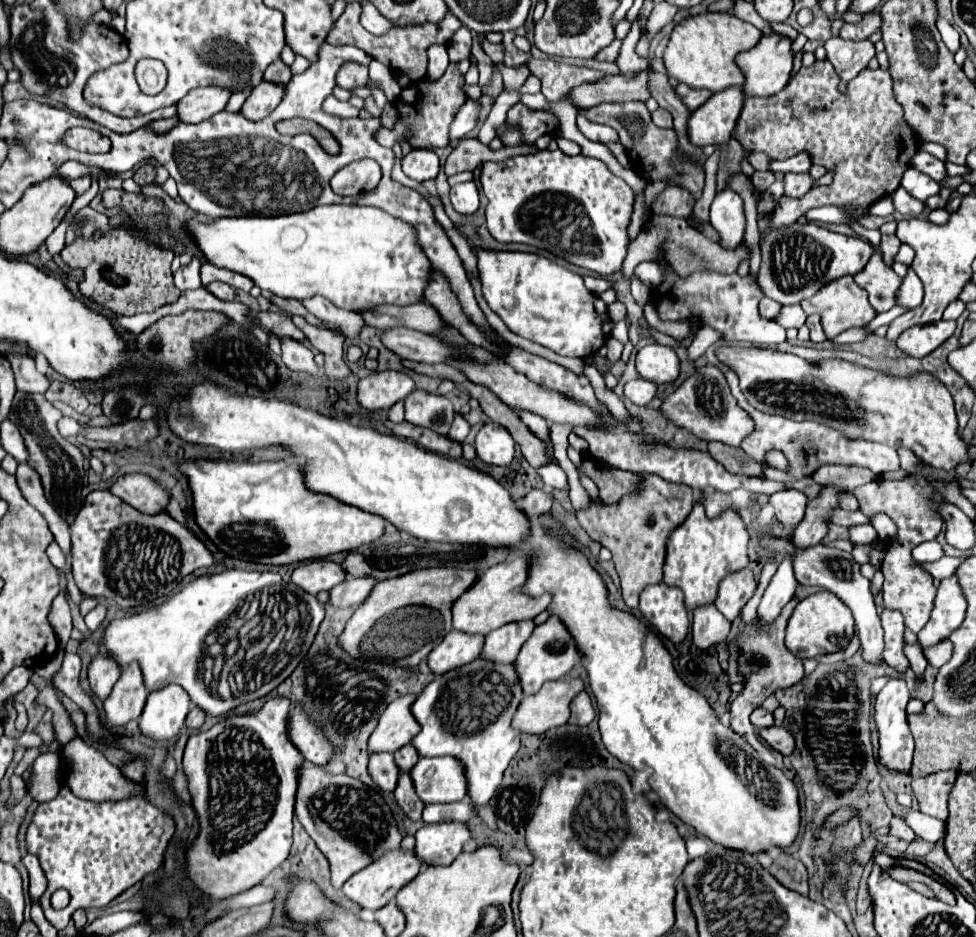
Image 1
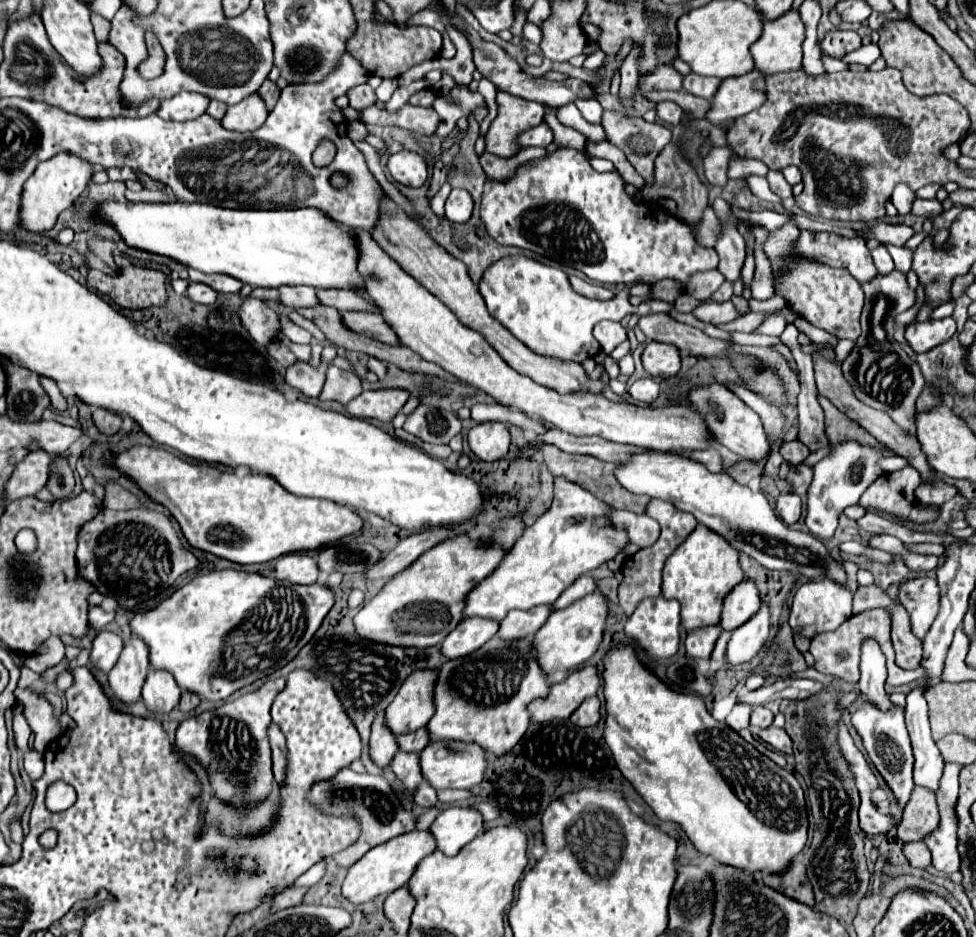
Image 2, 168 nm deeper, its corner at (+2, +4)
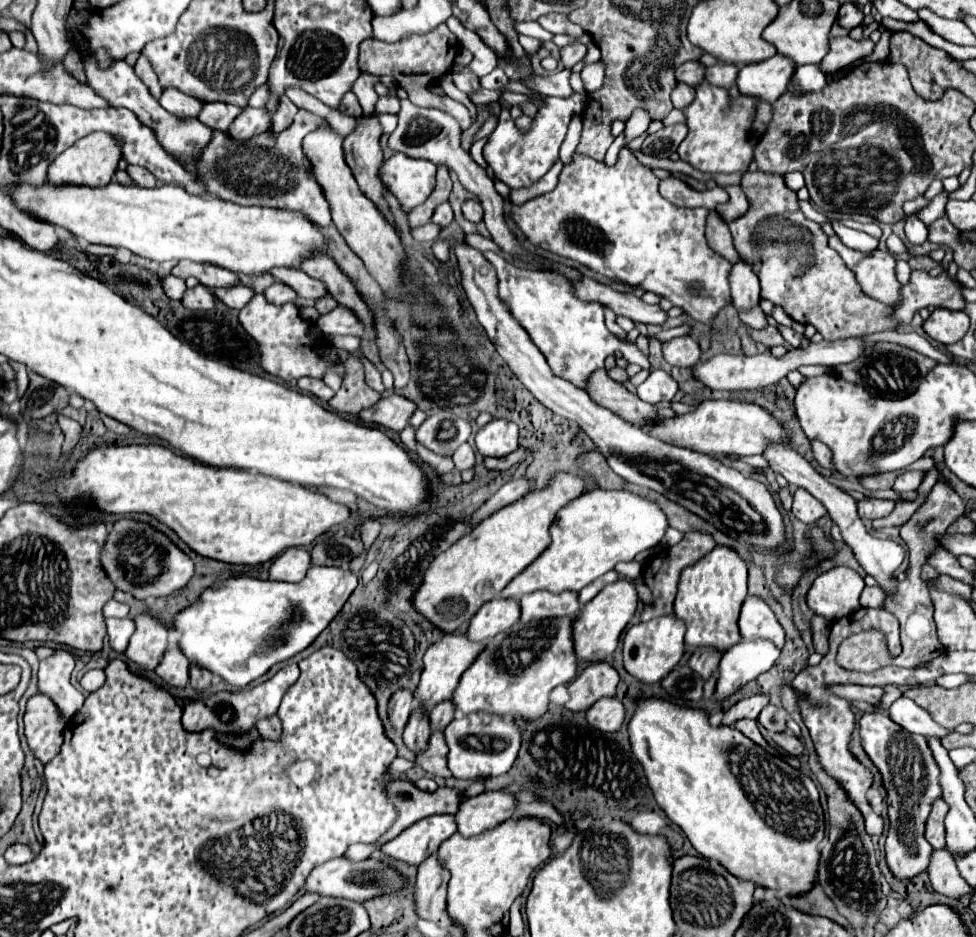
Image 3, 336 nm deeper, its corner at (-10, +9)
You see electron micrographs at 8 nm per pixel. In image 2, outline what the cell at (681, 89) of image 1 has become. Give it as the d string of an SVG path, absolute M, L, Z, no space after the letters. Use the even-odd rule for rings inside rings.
M690 73L682 79L682 89L696 95L696 97L702 97L702 99L712 99L718 85L720 85L720 79L716 79L716 77L696 77L694 73Z

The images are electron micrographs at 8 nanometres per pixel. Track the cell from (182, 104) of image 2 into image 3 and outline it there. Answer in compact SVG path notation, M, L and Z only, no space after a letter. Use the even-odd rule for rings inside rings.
M164 88L160 96L160 104L164 110L168 110L174 116L198 116L200 108L204 106L200 100L192 96L184 96L172 88Z

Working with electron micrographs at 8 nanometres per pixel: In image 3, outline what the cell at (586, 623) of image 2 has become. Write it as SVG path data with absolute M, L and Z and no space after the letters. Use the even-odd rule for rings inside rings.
M616 580L614 584L608 584L604 590L600 590L600 594L592 602L582 606L580 616L574 622L576 656L586 662L600 662L606 656L610 656L616 650L618 638L626 628L626 624L630 622L630 618L634 616L636 608L638 608L638 592L632 582Z

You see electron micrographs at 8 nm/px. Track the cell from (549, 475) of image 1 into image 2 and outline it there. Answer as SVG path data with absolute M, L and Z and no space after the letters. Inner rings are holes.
M554 477L552 507L532 525L516 545L504 553L502 563L466 595L466 617L488 617L500 621L512 609L532 609L552 605L558 595L582 573L614 559L628 543L626 533L618 533L606 521L610 505L566 477Z

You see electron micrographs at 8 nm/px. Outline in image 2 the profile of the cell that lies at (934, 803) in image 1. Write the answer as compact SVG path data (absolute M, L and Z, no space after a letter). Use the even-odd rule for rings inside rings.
M920 785L914 787L910 801L904 807L902 821L898 825L898 837L902 841L920 841L924 835L932 833L938 825L936 795Z

